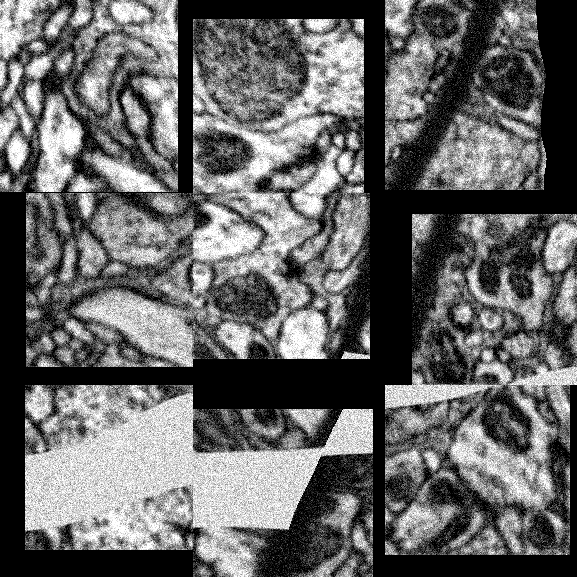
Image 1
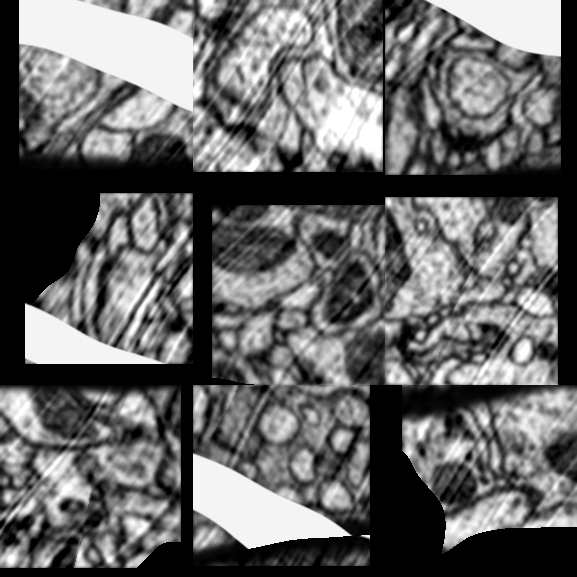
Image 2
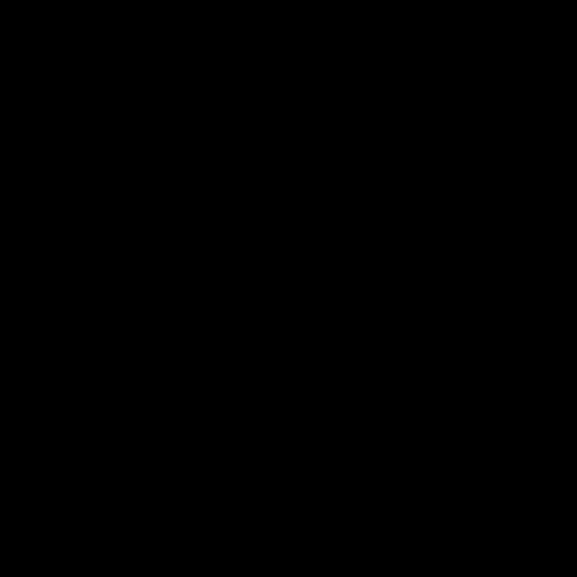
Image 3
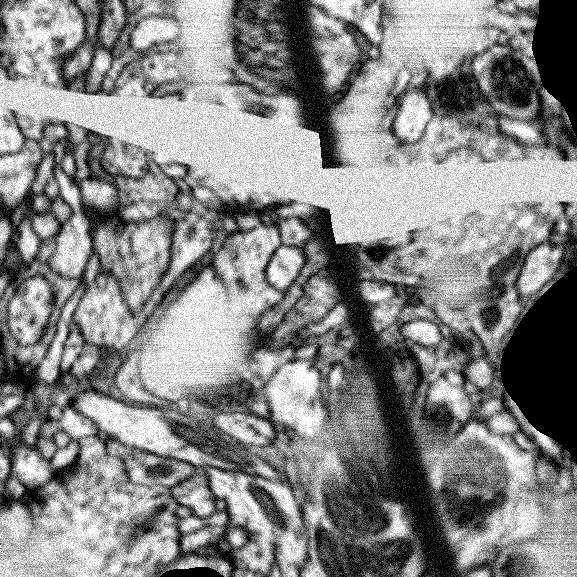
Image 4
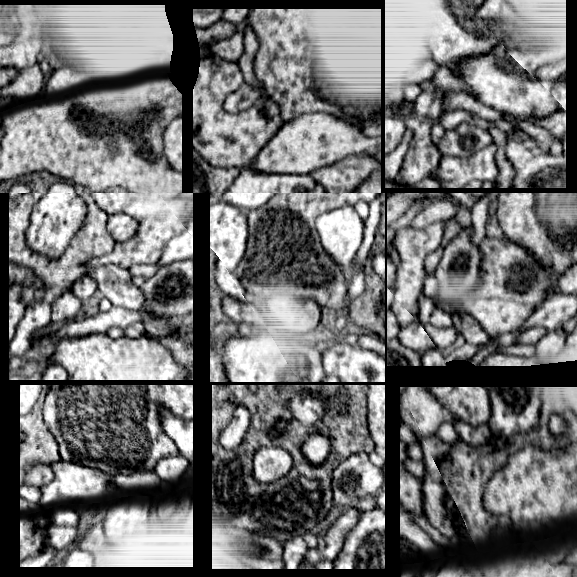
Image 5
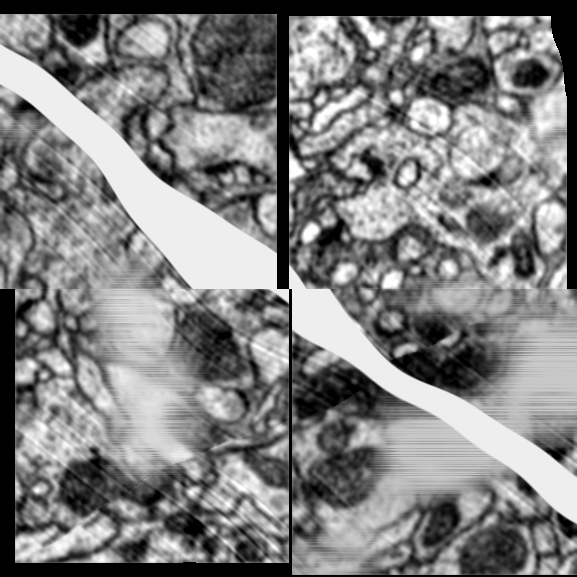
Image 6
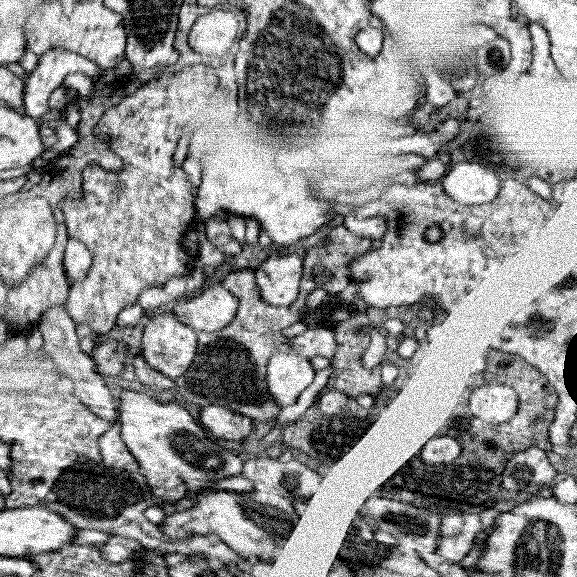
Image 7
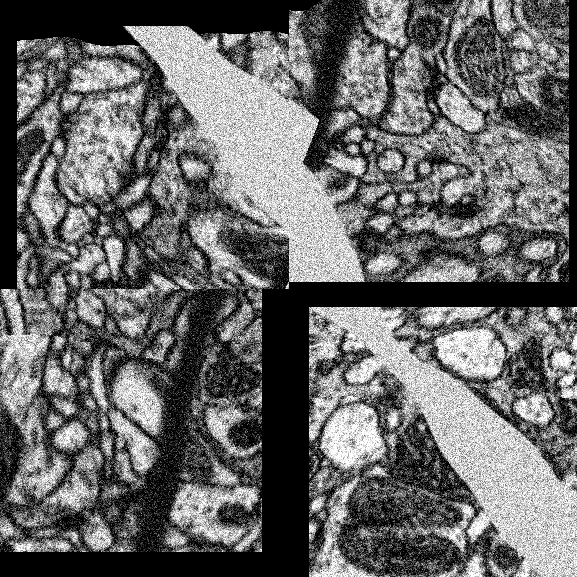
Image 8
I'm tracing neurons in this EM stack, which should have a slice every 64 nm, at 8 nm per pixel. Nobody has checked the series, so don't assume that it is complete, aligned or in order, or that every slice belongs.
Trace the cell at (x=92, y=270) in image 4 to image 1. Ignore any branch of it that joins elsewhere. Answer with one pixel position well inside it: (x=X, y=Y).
(x=86, y=184)

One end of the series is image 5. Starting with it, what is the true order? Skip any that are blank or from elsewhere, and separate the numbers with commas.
5, 7, 6, 2, 4, 1, 8

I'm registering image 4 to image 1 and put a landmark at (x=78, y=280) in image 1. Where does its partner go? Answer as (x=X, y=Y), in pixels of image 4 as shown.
(x=62, y=365)

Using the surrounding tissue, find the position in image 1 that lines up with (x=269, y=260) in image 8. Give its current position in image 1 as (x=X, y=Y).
(x=199, y=150)

